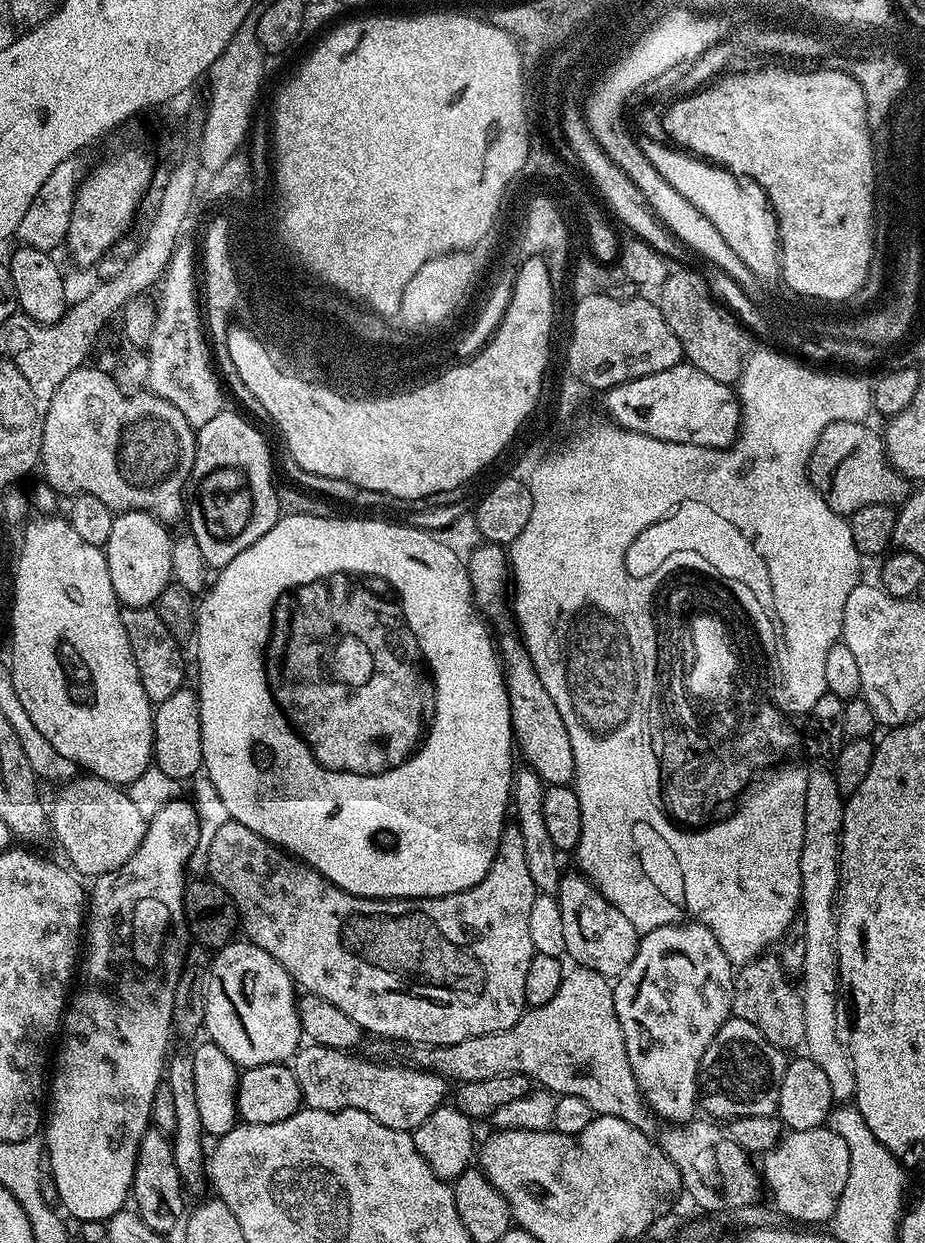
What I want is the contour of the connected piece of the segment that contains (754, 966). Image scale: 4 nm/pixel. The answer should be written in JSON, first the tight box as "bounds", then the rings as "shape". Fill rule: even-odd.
{"bounds":[732,955,806,1050],"shape":[[[775,955],[757,956],[749,964],[739,965],[732,978],[732,1016],[750,1022],[758,1034],[762,1034],[775,1048],[789,1050],[800,1048],[806,1034],[806,1022],[802,1018],[802,998],[797,985],[784,973]]]}

